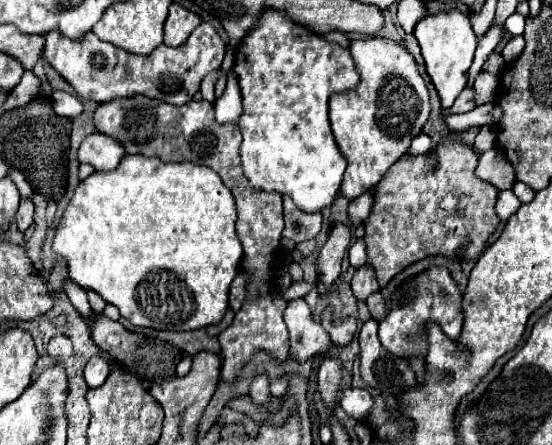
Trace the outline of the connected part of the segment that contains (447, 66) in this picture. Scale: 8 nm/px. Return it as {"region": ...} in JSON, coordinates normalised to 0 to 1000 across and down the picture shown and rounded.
{"region":[[[812,22],[812,27],[790,27],[768,36],[754,63],[750,81],[764,108],[764,126],[772,139],[772,162],[783,175],[783,189],[790,193],[801,238],[815,243],[830,211],[844,198],[844,166],[859,135],[859,112],[866,103],[866,85],[855,67],[851,36],[833,22]]]}

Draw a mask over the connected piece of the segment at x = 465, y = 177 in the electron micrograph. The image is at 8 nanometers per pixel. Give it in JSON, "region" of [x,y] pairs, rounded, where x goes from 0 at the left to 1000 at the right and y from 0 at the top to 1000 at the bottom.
{"region":[[[812,315],[790,328],[790,378],[775,382],[768,373],[768,351],[743,355],[743,360],[721,360],[696,396],[696,404],[681,418],[678,431],[678,463],[659,499],[663,512],[663,571],[667,589],[681,607],[681,625],[688,643],[699,643],[710,620],[717,620],[725,607],[743,598],[754,584],[764,584],[768,575],[790,575],[804,571],[826,584],[851,584],[873,571],[884,530],[902,508],[902,485],[895,476],[895,454],[902,427],[873,409],[859,396],[859,378],[866,369],[866,346],[851,333],[844,333],[830,315]]]}

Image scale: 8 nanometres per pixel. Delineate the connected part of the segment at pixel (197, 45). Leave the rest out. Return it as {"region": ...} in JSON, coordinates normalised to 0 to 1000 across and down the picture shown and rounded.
{"region":[[[366,49],[355,67],[348,67],[348,76],[341,81],[341,90],[330,103],[312,108],[312,103],[290,99],[268,126],[239,121],[239,117],[228,117],[221,108],[210,108],[207,99],[178,90],[178,81],[167,72],[159,72],[149,90],[127,90],[127,85],[120,85],[98,67],[98,72],[83,76],[83,99],[80,99],[83,135],[98,148],[98,157],[116,180],[123,180],[130,189],[130,198],[141,207],[145,220],[170,225],[170,229],[199,229],[199,225],[225,220],[225,216],[261,211],[268,220],[283,220],[283,225],[293,225],[293,229],[315,234],[315,238],[333,238],[341,225],[351,220],[351,211],[362,202],[366,175],[402,144],[406,117],[409,117],[409,99],[380,49]]]}

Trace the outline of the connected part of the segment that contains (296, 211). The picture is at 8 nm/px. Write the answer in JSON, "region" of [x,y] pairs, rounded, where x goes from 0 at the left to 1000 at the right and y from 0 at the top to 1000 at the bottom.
{"region":[[[511,440],[511,445],[514,445],[514,521],[511,521],[511,530],[536,548],[572,535],[572,526],[580,521],[580,508],[583,508],[580,476],[572,476],[572,481],[543,476],[543,467],[536,467],[529,458],[529,449],[522,449],[522,440]]]}

